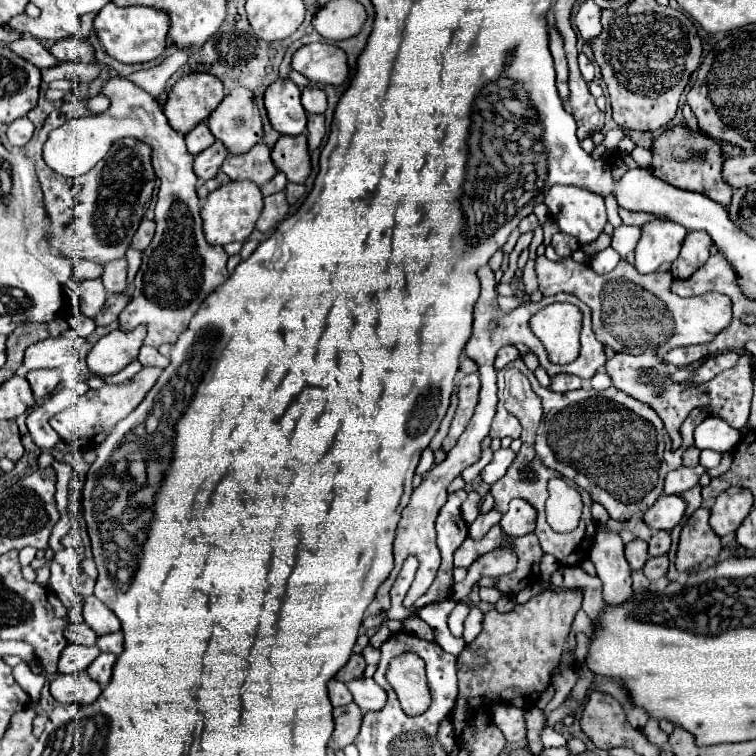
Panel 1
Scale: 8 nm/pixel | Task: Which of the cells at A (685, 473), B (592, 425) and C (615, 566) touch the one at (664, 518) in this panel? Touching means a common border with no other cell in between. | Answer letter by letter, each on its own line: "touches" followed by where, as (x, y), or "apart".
A: touches (671, 494)
B: touches (652, 505)
C: apart

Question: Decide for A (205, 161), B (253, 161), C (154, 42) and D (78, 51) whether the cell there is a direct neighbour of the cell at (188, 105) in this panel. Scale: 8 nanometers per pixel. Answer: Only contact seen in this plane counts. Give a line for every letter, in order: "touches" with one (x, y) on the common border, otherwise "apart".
A: apart
B: apart
C: apart
D: apart

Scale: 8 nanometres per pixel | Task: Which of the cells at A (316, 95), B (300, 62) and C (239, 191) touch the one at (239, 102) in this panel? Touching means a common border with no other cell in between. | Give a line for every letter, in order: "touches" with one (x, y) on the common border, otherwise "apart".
A: apart
B: apart
C: apart

